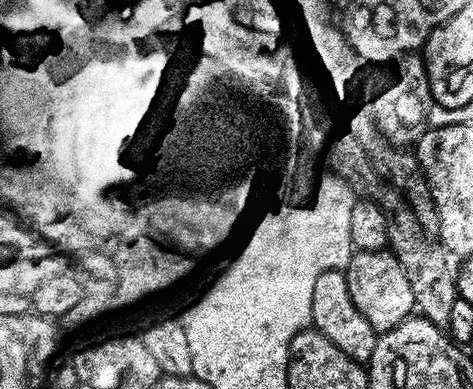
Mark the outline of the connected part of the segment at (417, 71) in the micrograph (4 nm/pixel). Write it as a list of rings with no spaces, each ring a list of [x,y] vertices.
[[[405,54],[391,65],[388,77],[384,80],[384,85],[372,96],[370,111],[374,118],[374,126],[379,130],[382,138],[387,144],[393,144],[396,148],[411,149],[430,127],[430,117],[434,107],[434,101],[430,94],[430,78],[426,74],[424,57],[420,54]]]

